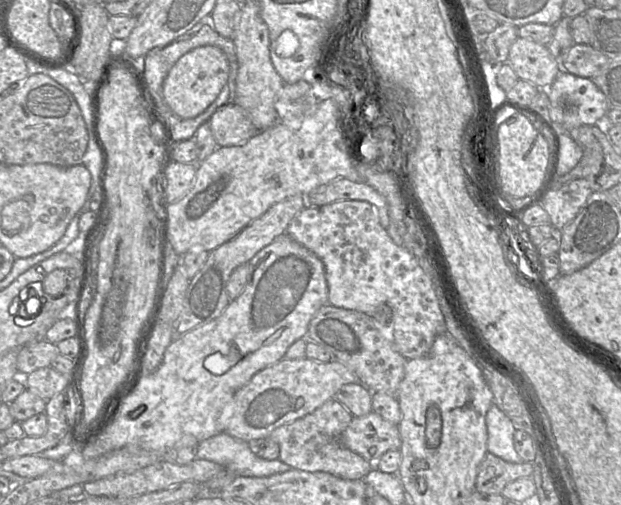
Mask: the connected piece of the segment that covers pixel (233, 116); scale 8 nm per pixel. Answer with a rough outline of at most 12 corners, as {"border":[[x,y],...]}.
{"border":[[235,102],[208,122],[218,147],[243,145],[258,132]]}

